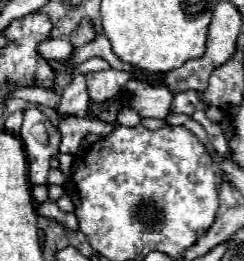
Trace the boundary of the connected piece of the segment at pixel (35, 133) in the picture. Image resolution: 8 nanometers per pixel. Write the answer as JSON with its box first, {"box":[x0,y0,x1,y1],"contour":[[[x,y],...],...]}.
{"box":[20,109,60,185],"contour":[[[28,109],[24,113],[20,137],[28,157],[28,181],[30,185],[44,185],[50,169],[50,157],[56,155],[60,147],[60,131],[44,113],[38,109]]]}

